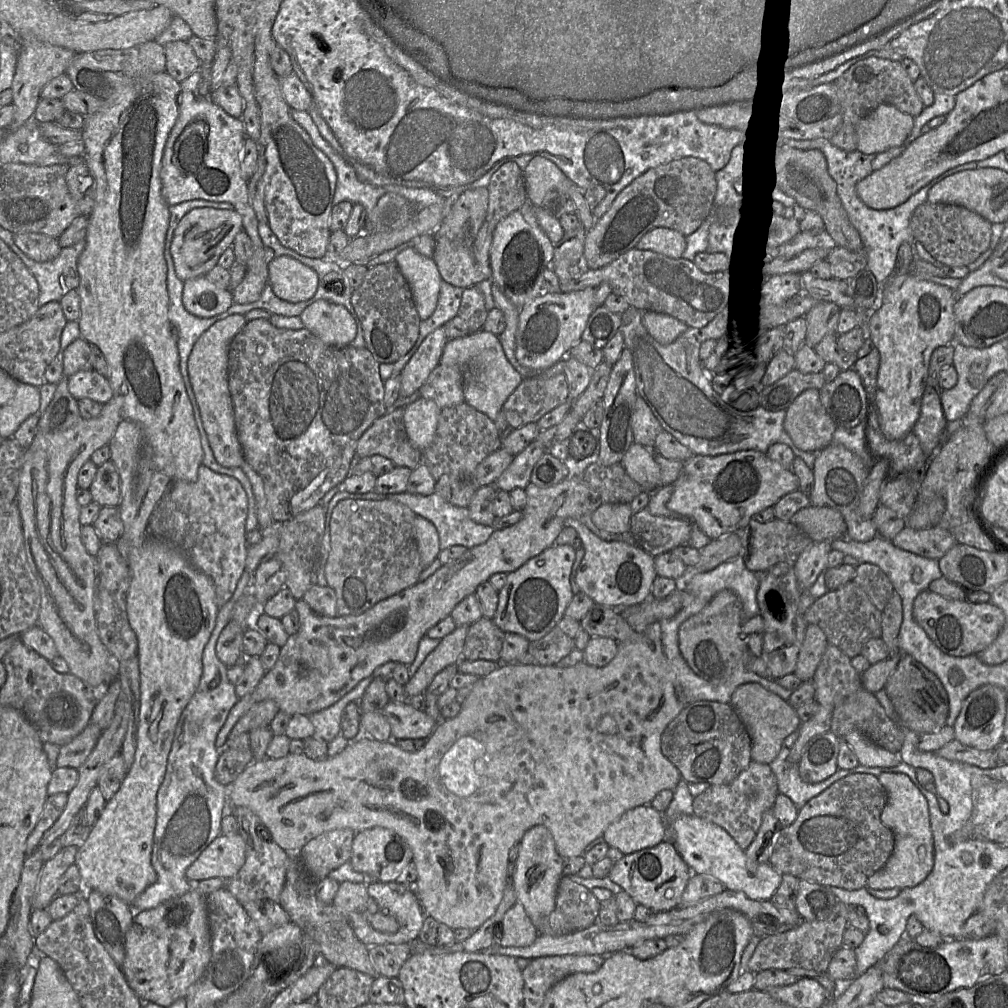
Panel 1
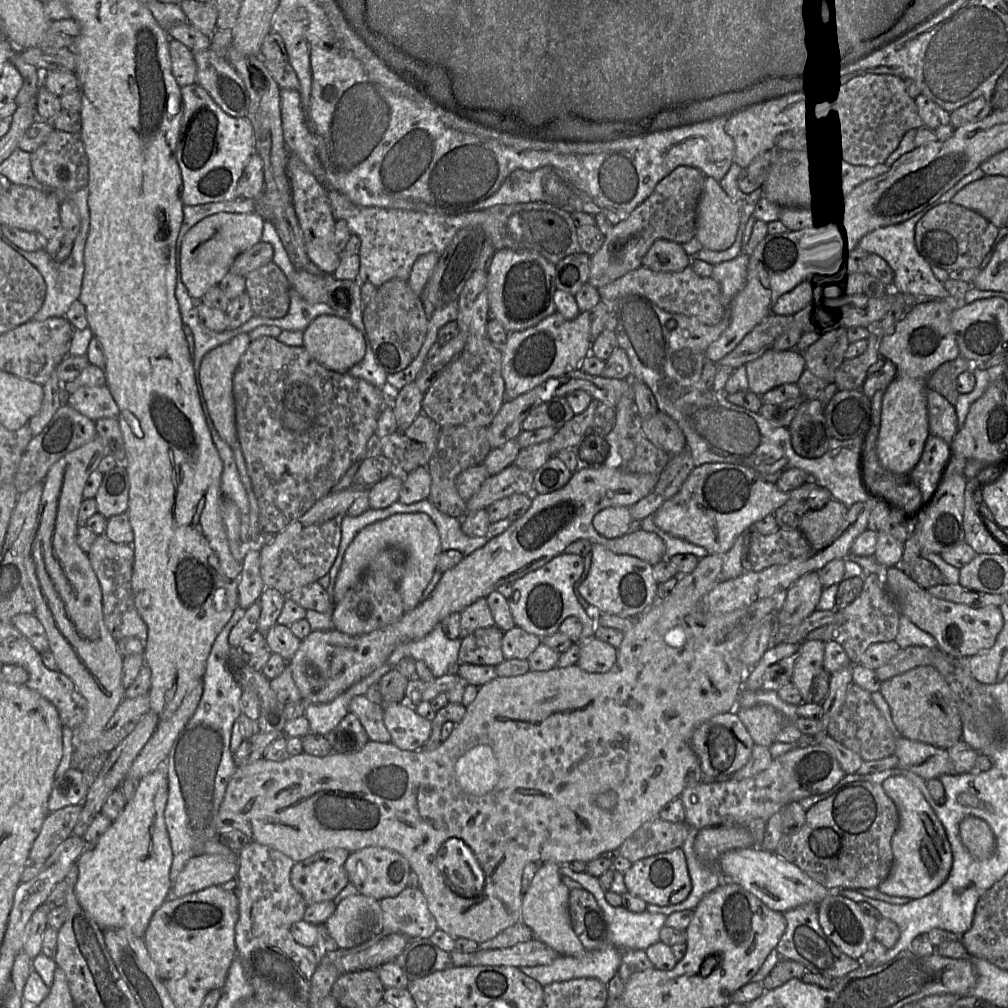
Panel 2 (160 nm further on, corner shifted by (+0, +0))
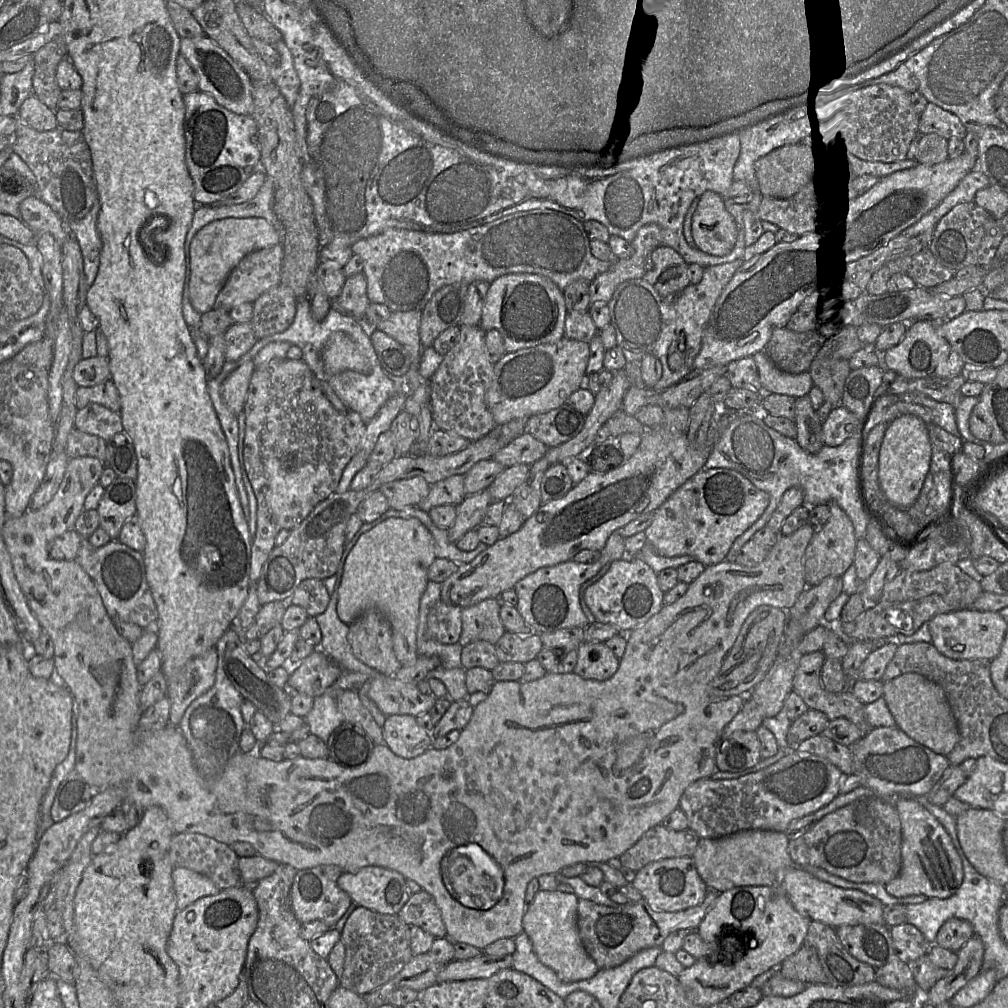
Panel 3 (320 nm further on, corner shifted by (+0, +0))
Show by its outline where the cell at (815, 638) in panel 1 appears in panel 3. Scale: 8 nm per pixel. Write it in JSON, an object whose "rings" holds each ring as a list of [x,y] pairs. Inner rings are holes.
{"rings":[[[823,651],[802,655],[793,679],[793,690],[803,699],[809,709],[823,712],[829,720],[847,719],[855,724],[865,736],[873,729],[865,717],[865,704],[853,695],[850,687],[842,692],[833,693],[825,690],[822,686],[820,677],[825,659]]]}

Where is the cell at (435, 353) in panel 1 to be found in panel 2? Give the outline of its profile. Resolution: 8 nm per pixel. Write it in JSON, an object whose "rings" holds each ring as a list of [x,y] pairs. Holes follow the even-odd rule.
{"rings":[[[415,381],[399,390],[393,407],[399,429],[407,429],[422,413],[423,396],[424,394],[419,390]]]}

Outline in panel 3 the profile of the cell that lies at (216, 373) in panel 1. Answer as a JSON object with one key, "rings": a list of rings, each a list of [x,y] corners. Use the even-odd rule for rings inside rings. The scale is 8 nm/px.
{"rings":[[[246,361],[232,371],[221,385],[221,397],[236,416],[243,411],[254,369],[253,361]]]}

